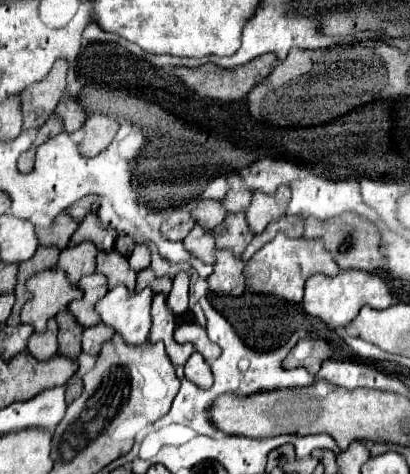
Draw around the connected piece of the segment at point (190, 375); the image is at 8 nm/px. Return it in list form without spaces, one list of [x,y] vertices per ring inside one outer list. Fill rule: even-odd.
[[[193,352],[191,358],[185,364],[185,378],[189,382],[193,382],[199,388],[209,388],[213,384],[213,374],[209,364],[203,360],[203,356],[199,352]]]

